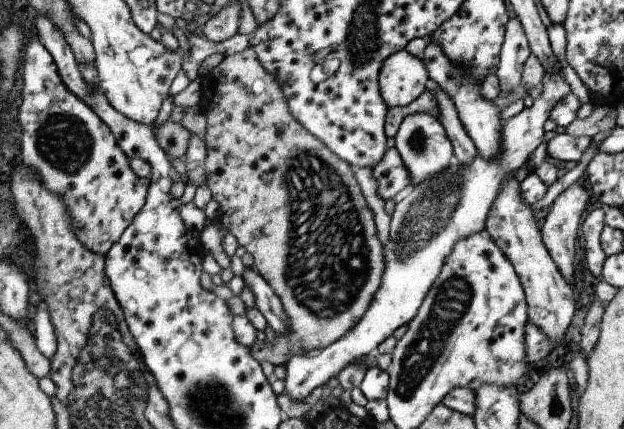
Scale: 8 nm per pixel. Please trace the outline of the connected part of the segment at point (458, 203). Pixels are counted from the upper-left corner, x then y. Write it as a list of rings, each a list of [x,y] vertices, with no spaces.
[[[557,58],[556,61],[558,64],[551,71],[551,77],[545,71],[541,84],[541,96],[534,99],[532,106],[525,107],[519,114],[503,122],[503,151],[496,156],[496,159],[486,159],[478,154],[466,165],[456,166],[456,164],[451,164],[447,172],[432,176],[432,179],[429,179],[428,182],[419,183],[406,198],[398,199],[396,211],[392,216],[391,238],[384,247],[388,264],[387,271],[384,274],[383,286],[376,294],[376,298],[373,299],[368,314],[360,320],[360,323],[352,331],[348,332],[345,338],[324,348],[319,353],[293,354],[287,365],[288,375],[285,380],[285,392],[291,398],[297,402],[307,402],[306,400],[313,394],[313,390],[317,390],[319,386],[327,386],[327,382],[337,378],[349,364],[359,361],[361,357],[370,356],[373,350],[379,350],[386,340],[393,338],[393,334],[401,326],[408,326],[416,318],[420,308],[424,306],[425,299],[432,291],[433,285],[440,279],[441,273],[448,263],[448,258],[453,254],[453,247],[461,239],[480,233],[486,228],[490,206],[493,206],[493,201],[499,194],[502,184],[528,162],[533,155],[533,151],[537,150],[537,146],[544,141],[544,124],[550,118],[551,107],[558,100],[561,100],[561,97],[567,96],[571,92],[571,87],[562,78],[561,66]]]

